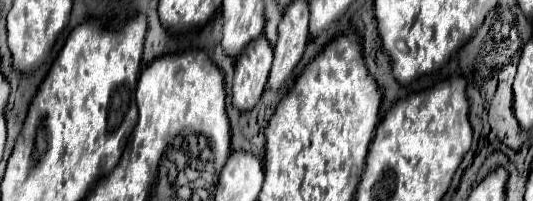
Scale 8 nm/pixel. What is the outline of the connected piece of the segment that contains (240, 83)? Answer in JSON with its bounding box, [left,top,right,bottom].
[232,35,272,111]

